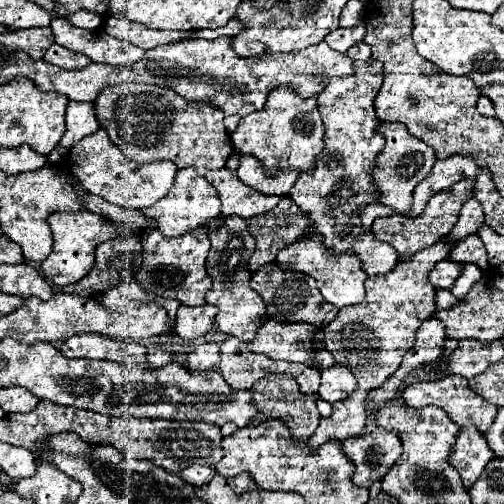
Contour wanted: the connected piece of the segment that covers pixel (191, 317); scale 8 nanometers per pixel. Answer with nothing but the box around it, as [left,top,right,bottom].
[176,305,218,339]

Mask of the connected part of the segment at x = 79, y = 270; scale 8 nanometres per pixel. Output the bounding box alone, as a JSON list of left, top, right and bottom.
[42,211,122,287]

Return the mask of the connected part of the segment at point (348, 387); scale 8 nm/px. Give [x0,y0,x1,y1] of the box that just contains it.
[318,365,356,403]

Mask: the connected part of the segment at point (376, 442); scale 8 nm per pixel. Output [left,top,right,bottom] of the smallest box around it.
[340,427,402,489]

